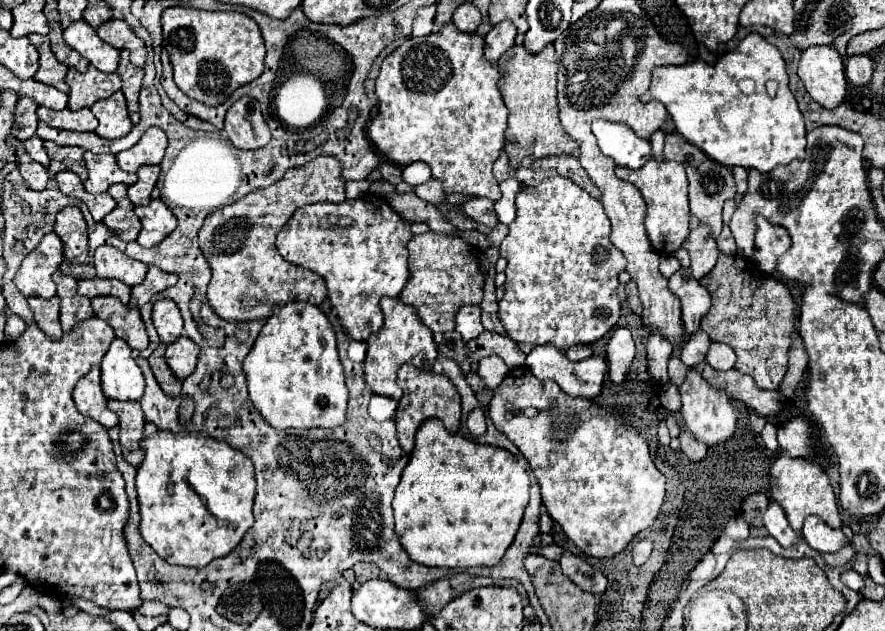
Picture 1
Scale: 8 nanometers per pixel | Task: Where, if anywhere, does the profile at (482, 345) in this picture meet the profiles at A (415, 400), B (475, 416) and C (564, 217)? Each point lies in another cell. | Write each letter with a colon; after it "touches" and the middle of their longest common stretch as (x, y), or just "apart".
A: apart
B: apart
C: touches (511, 338)

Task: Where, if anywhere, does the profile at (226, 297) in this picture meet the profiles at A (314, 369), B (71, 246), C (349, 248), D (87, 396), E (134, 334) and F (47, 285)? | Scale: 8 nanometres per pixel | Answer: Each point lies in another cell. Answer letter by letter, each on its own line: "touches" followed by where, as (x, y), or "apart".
A: touches (294, 302)
B: apart
C: touches (296, 263)
D: apart
E: apart
F: apart

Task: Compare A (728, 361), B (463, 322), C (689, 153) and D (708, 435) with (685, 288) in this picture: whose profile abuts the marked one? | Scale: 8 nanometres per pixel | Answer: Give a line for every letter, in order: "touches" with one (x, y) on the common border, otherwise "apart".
A: apart
B: apart
C: apart
D: apart

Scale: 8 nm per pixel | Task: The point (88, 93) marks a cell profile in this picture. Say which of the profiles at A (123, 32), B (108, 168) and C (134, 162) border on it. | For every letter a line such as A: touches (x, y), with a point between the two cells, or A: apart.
A: apart
B: apart
C: apart

